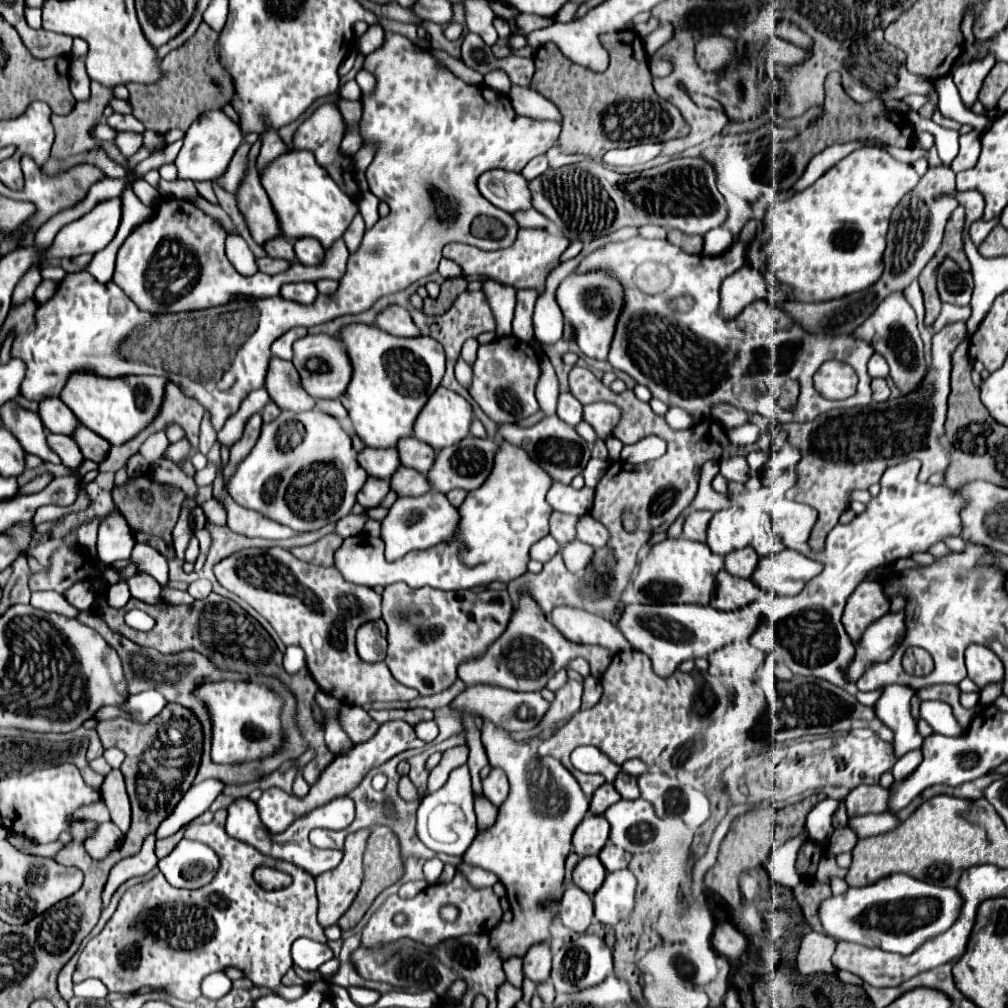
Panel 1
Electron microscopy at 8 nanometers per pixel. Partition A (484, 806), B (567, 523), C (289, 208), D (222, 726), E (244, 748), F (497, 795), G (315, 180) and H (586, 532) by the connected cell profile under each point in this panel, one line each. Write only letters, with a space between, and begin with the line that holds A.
A
B
C G
D E
F
H

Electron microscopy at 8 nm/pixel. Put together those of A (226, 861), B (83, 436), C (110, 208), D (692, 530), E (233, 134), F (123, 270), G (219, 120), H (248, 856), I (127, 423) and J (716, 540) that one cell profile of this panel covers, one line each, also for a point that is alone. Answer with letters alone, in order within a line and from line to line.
A H
B
C
D
E G
F
I
J

